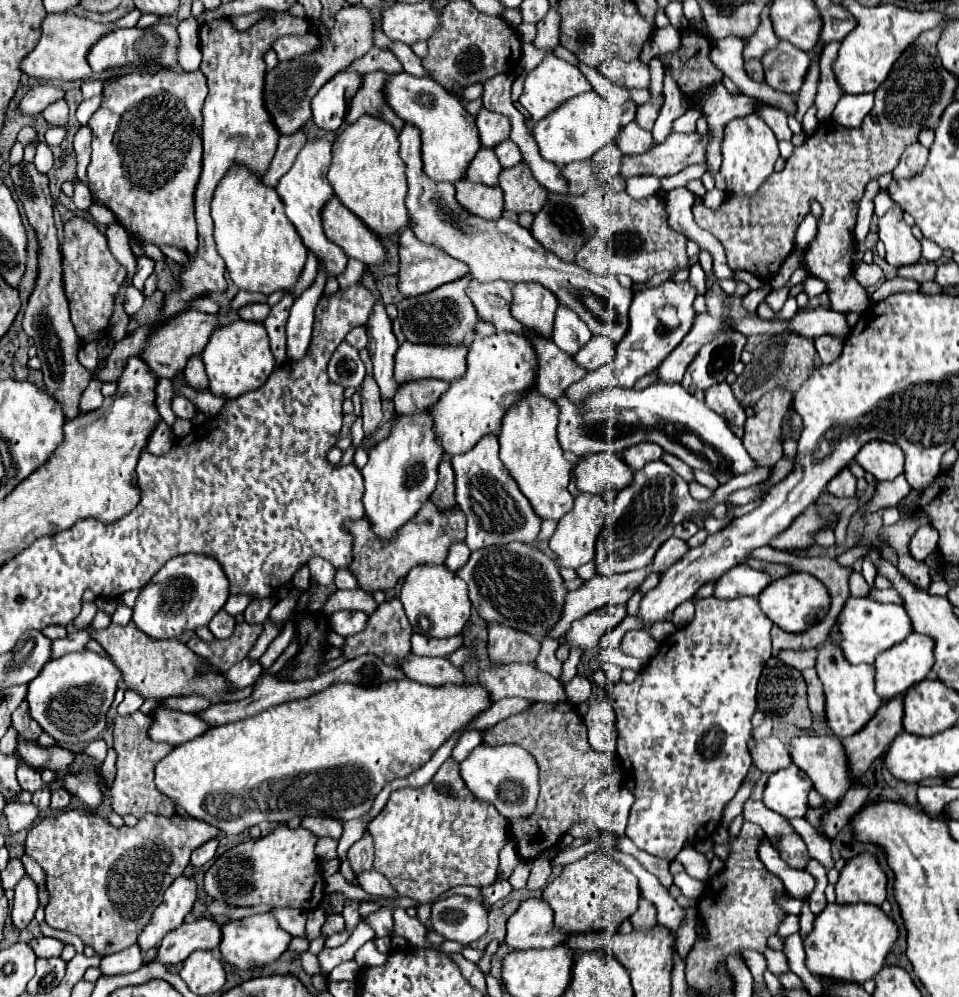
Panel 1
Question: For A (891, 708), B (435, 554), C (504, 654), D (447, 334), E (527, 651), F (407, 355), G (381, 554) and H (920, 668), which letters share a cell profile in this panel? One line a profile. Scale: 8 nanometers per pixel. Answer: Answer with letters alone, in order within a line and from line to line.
A
B G
C E
D
F
H

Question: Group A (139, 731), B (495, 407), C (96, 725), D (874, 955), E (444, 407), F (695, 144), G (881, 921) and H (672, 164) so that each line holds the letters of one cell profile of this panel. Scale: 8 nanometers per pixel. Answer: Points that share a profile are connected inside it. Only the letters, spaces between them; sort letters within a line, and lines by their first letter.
A
B E
C
D G
F H

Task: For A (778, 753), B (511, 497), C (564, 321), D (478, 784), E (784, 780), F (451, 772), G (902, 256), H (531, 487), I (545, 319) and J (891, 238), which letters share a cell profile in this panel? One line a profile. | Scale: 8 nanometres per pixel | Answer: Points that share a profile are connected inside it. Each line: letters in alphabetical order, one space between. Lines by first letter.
A
B
C
D
E
F
G J
H
I

